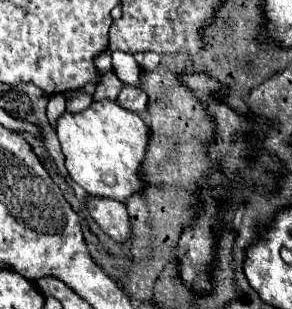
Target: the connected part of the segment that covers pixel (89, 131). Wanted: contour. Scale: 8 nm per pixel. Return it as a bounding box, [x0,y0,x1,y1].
[56,100,148,202]

